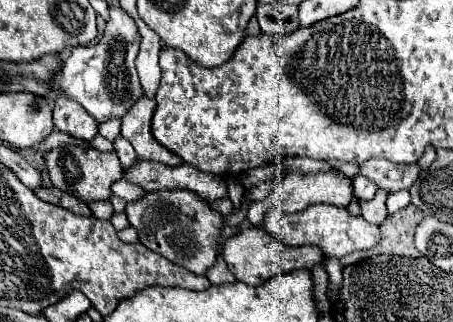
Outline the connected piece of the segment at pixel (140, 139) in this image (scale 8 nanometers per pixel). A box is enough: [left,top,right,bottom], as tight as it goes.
[121,99,181,165]

